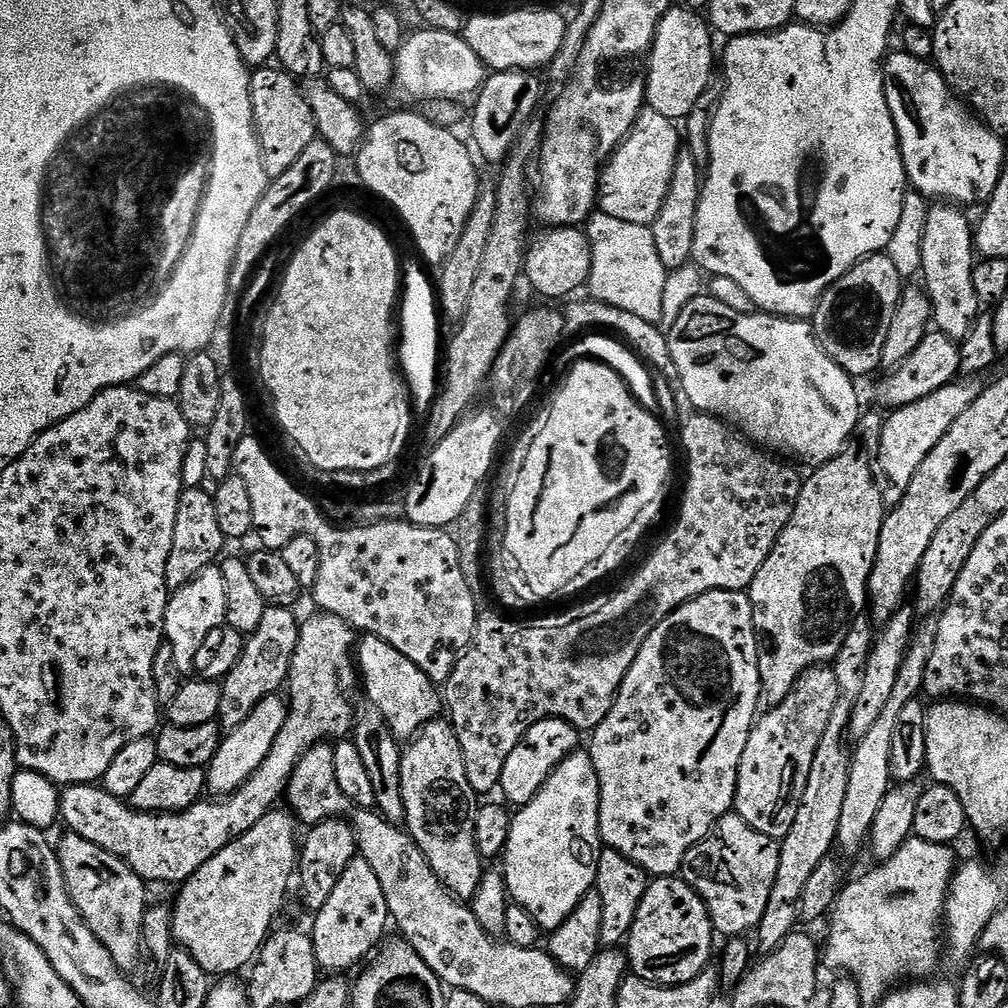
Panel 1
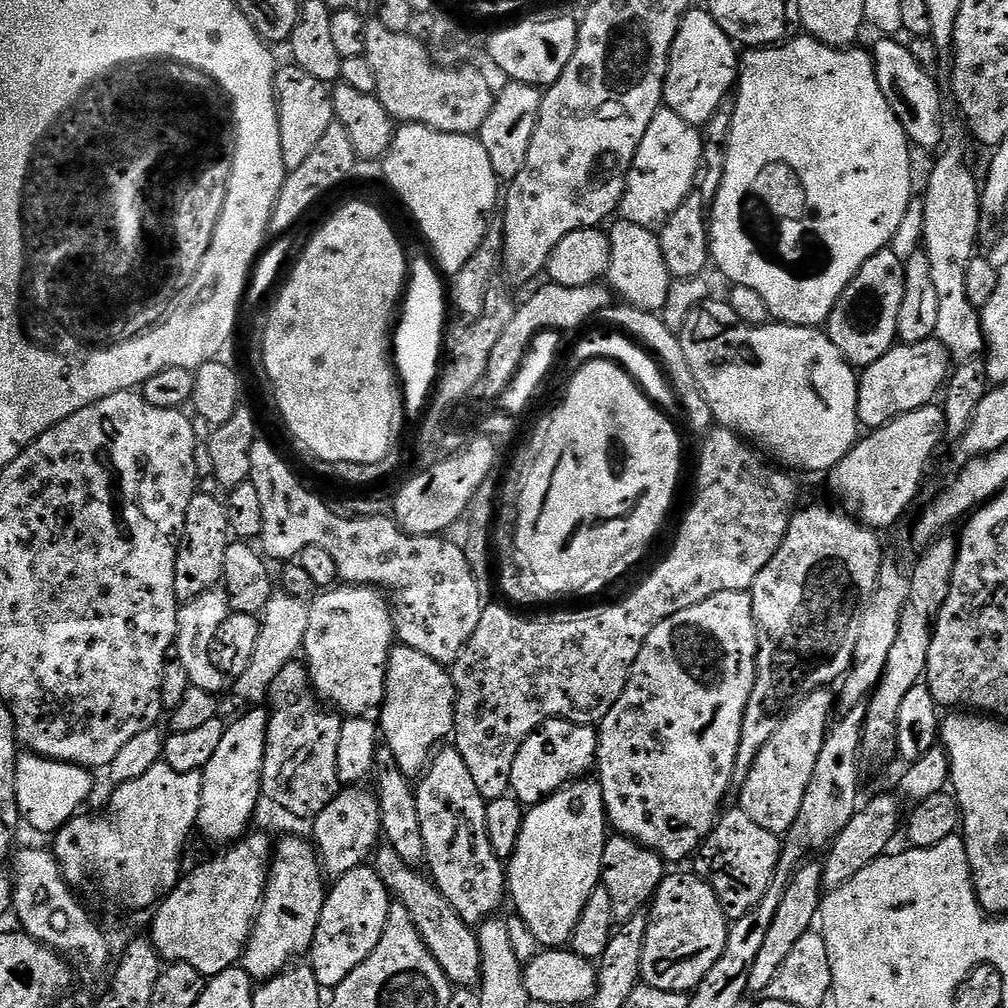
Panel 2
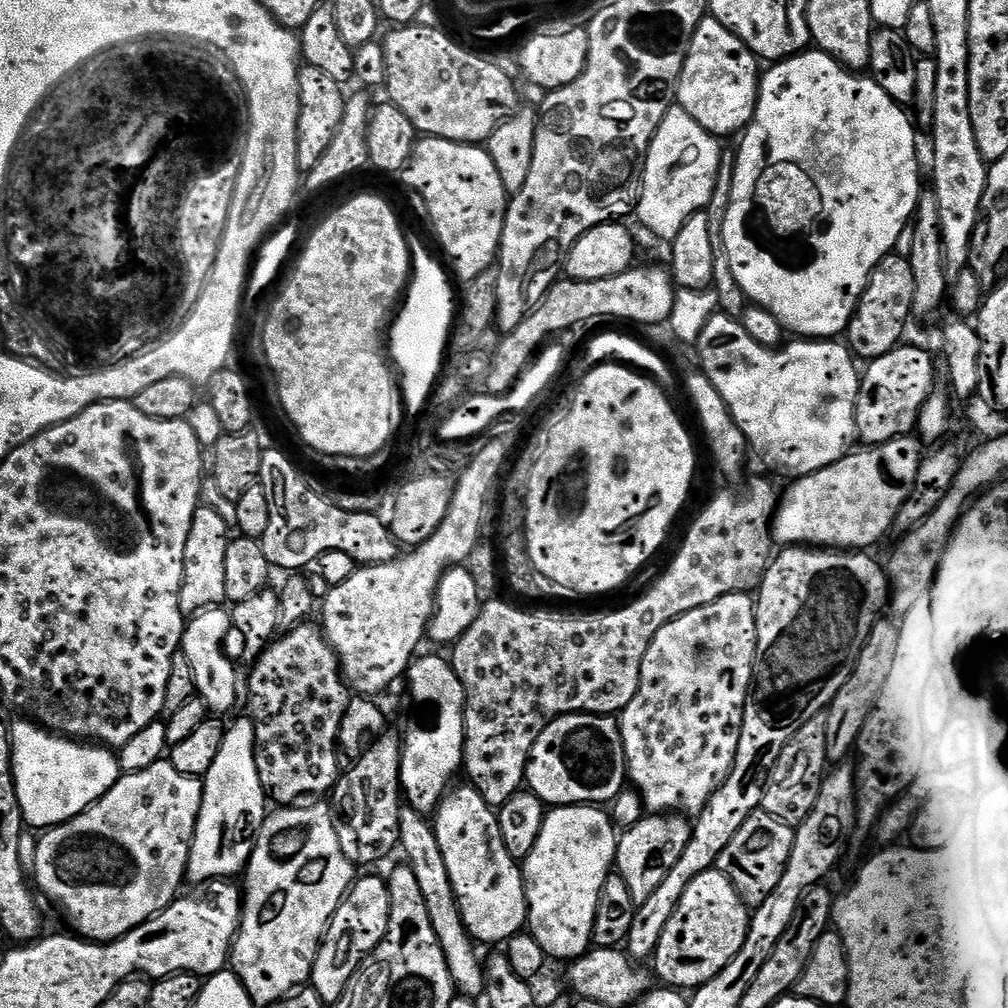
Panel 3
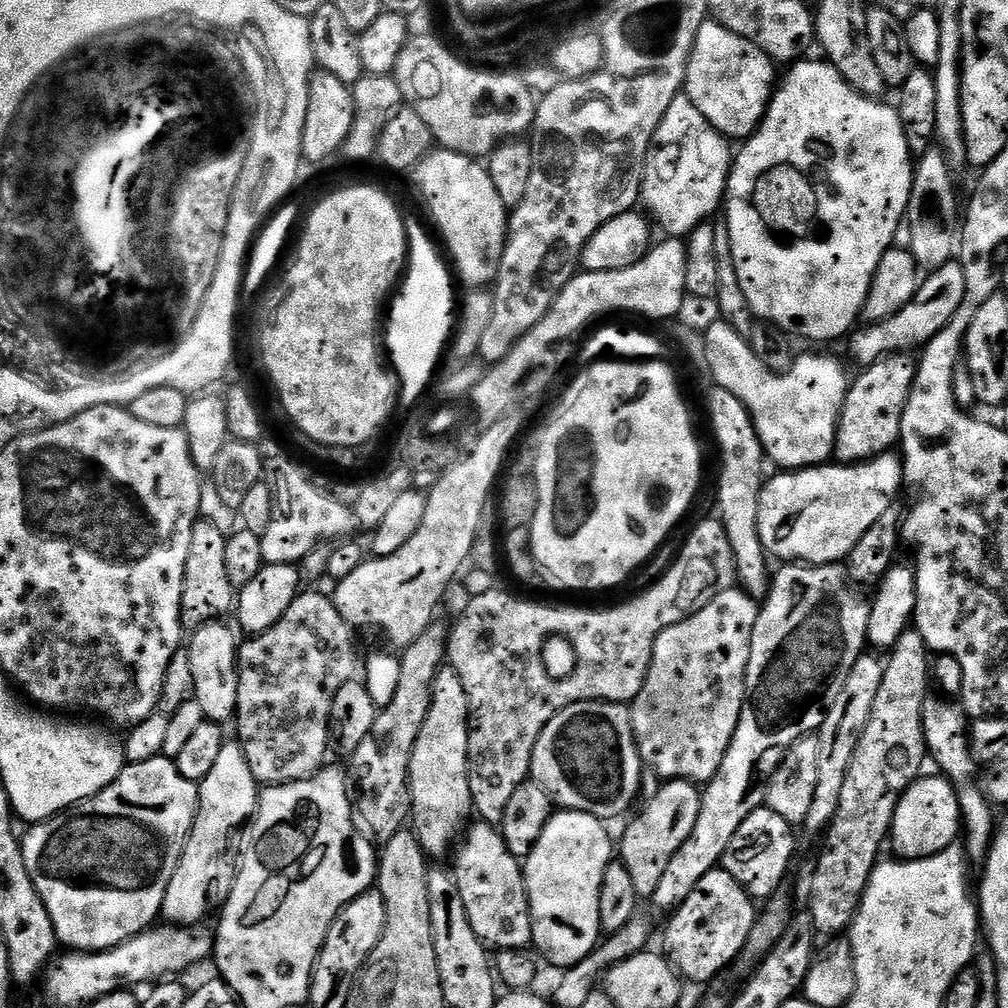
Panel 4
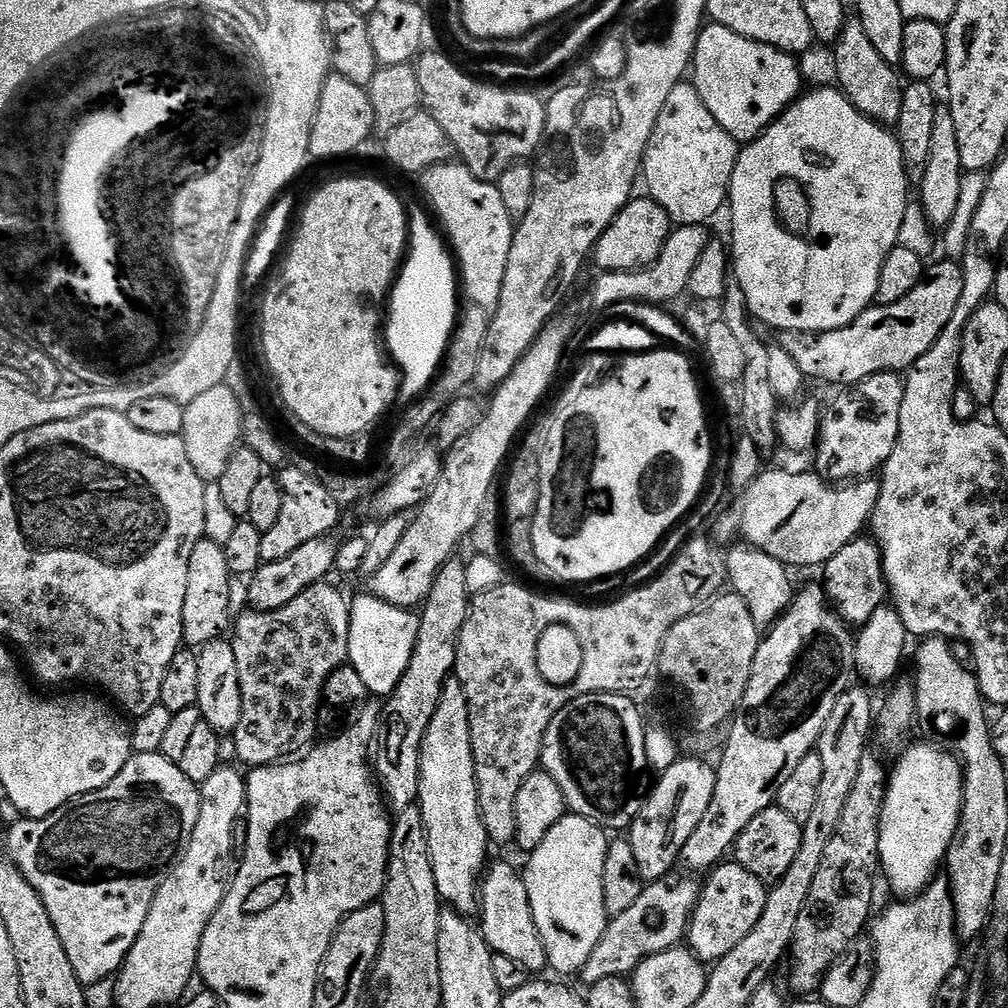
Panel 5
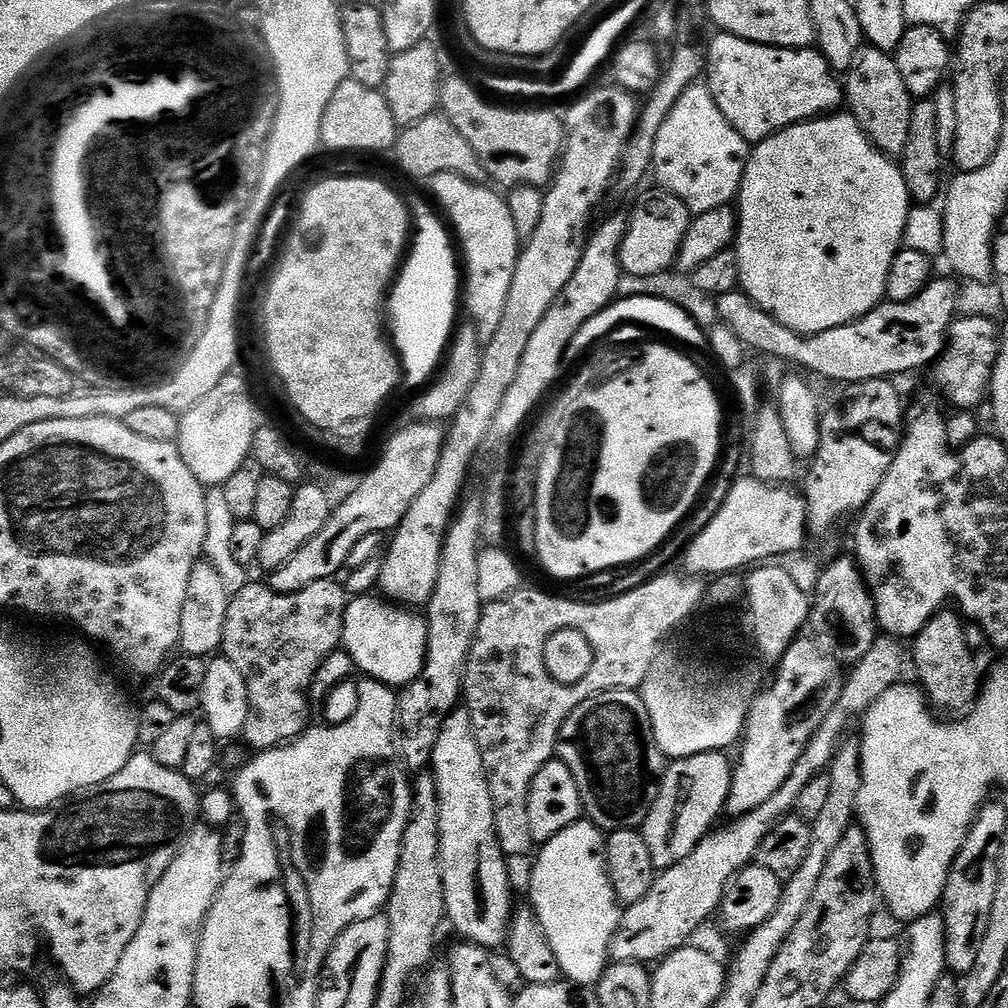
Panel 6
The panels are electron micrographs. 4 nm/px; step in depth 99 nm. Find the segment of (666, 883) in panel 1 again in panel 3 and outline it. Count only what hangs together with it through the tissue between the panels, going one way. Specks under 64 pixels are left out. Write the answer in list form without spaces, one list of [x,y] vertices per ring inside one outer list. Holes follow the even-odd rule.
[[[715,870],[698,874],[698,878],[686,886],[674,914],[670,914],[656,955],[651,957],[650,964],[656,967],[659,983],[673,990],[695,990],[710,982],[710,978],[714,978],[714,974],[718,974],[718,970],[742,950],[749,915],[749,905],[725,876]]]

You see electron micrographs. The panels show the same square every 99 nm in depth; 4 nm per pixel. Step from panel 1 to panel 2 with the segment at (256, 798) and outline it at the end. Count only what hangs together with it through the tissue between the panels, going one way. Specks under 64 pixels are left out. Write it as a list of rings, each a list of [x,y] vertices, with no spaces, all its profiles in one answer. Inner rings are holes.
[[[344,584],[321,591],[307,605],[309,622],[302,649],[302,660],[308,672],[308,683],[325,705],[331,706],[345,717],[368,716],[371,708],[379,709],[384,703],[388,654],[397,639],[396,621],[390,615],[390,604],[389,601],[388,604],[384,601],[384,596],[385,593],[375,586]]]

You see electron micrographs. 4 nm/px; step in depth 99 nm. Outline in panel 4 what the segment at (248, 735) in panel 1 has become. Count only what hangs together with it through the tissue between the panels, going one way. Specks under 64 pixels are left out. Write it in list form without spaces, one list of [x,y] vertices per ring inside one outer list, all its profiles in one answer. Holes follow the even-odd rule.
[[[226,742],[222,746],[222,754],[218,754],[214,770],[210,770],[210,774],[199,781],[198,791],[200,807],[196,809],[192,833],[188,835],[178,870],[174,870],[170,886],[166,886],[162,916],[172,926],[199,925],[196,923],[208,912],[208,899],[212,892],[219,898],[227,897],[236,881],[237,869],[232,868],[228,861],[228,847],[232,844],[232,835],[256,815],[258,803],[258,785],[254,774],[250,774],[246,754],[240,749],[239,743]]]

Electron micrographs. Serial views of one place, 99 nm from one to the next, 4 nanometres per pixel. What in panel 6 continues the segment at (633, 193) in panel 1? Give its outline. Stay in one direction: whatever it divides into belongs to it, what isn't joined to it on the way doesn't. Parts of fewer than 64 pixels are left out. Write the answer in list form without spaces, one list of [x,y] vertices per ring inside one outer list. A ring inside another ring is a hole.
[[[697,82],[688,87],[686,92],[674,102],[674,108],[666,117],[666,122],[658,130],[658,140],[654,142],[654,158],[652,172],[663,191],[677,196],[689,213],[695,214],[731,205],[739,197],[742,174],[746,170],[746,162],[750,145],[730,122],[726,122],[726,114],[718,110],[718,102],[714,102],[712,91],[707,83]]]

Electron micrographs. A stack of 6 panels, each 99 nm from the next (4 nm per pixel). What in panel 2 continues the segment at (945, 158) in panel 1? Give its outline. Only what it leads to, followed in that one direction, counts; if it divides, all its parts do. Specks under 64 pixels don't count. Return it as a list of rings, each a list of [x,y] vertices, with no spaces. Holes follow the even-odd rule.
[[[880,38],[871,54],[878,86],[882,86],[882,94],[886,94],[886,102],[890,102],[909,141],[915,147],[917,144],[920,148],[939,149],[940,139],[944,136],[944,108],[940,105],[939,86],[928,77],[931,75],[925,69],[918,66],[918,62],[914,62],[914,54],[910,54],[907,43],[899,44],[896,38]]]

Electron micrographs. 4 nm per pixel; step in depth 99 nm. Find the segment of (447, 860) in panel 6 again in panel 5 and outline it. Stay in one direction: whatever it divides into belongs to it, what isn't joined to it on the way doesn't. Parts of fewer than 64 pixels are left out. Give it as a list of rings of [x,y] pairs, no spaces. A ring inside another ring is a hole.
[[[449,678],[444,683],[438,710],[434,710],[426,738],[422,738],[418,807],[422,810],[426,826],[428,853],[441,901],[463,916],[475,917],[480,911],[480,885],[490,860],[490,841],[478,806],[466,690],[455,678]]]

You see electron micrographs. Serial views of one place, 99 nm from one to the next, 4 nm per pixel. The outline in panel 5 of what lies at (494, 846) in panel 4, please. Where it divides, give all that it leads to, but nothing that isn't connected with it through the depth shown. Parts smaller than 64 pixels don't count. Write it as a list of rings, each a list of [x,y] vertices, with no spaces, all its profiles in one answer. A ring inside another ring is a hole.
[[[512,864],[487,865],[480,885],[480,911],[478,927],[484,940],[492,947],[493,952],[506,954],[518,966],[530,974],[540,974],[549,967],[546,958],[546,946],[542,946],[542,934],[534,922],[534,910],[530,906],[530,894],[526,890],[521,869]]]

